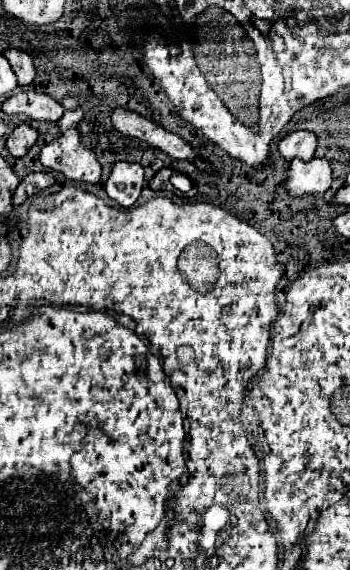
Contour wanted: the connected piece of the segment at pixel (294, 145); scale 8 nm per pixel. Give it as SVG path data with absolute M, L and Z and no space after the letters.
M293 131L279 141L279 153L287 161L291 159L309 161L313 159L315 149L317 149L317 137L311 131Z

